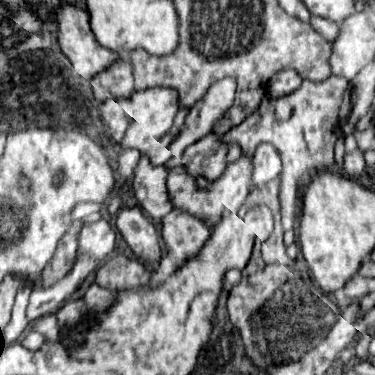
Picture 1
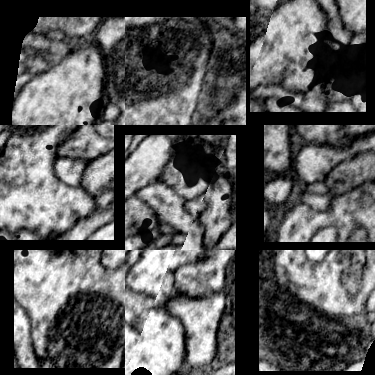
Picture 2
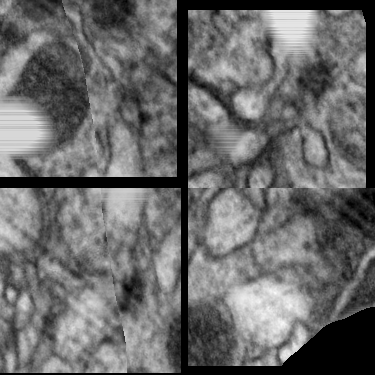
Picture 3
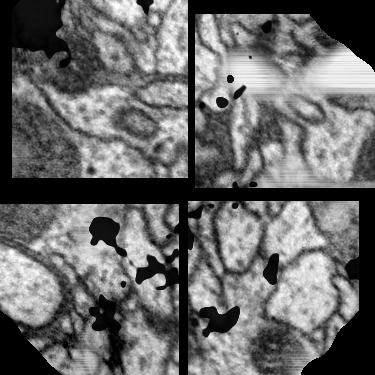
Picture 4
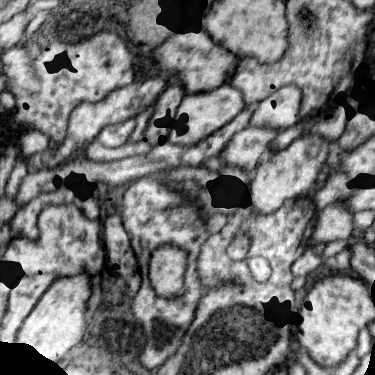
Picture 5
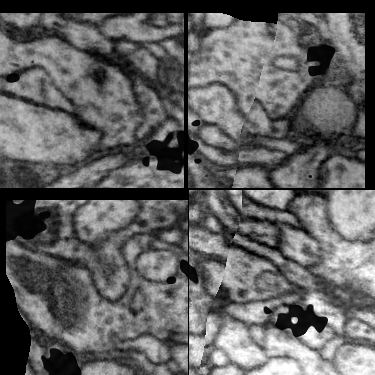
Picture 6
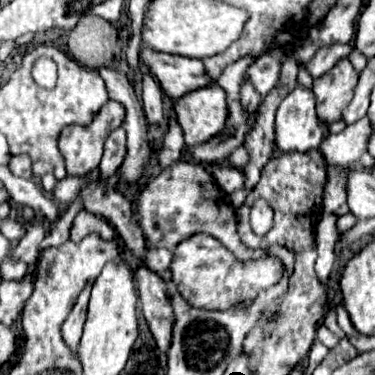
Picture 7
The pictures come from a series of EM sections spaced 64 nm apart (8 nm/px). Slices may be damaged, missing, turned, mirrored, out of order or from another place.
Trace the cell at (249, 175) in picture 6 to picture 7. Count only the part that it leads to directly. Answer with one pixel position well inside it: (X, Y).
(202, 115)

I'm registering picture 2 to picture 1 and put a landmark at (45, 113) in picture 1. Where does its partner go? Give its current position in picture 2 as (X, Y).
(308, 311)

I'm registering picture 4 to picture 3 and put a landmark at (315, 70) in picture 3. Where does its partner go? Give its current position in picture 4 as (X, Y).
(249, 35)

